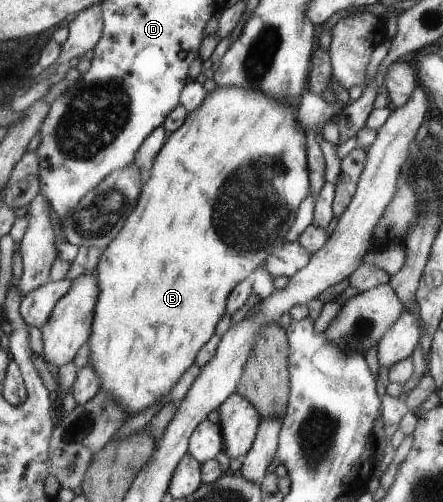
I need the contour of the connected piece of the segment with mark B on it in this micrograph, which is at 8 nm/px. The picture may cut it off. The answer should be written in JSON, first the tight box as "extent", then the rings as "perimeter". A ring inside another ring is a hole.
{"extent":[89,85,308,420],"perimeter":[[[223,85],[216,86],[212,91],[206,92],[200,105],[187,112],[184,123],[167,134],[164,145],[154,156],[149,175],[142,182],[140,193],[137,195],[136,207],[126,216],[126,229],[114,237],[114,241],[101,251],[97,267],[93,273],[97,275],[99,295],[94,309],[89,343],[89,363],[97,378],[100,388],[112,393],[114,401],[125,409],[125,420],[132,417],[144,407],[152,405],[158,397],[176,383],[176,379],[192,365],[196,352],[210,339],[214,333],[217,321],[225,313],[225,301],[229,293],[246,276],[250,275],[260,264],[265,261],[274,245],[278,245],[294,221],[294,211],[300,201],[308,193],[308,169],[306,169],[306,141],[304,133],[297,122],[298,105],[300,101],[289,102],[267,96],[261,89],[252,86]]]}

